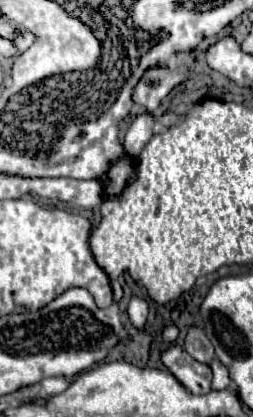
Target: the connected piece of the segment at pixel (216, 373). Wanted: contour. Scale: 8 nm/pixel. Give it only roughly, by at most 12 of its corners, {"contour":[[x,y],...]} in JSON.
{"contour":[[213,359],[213,389],[227,389],[231,383],[227,367]]}

